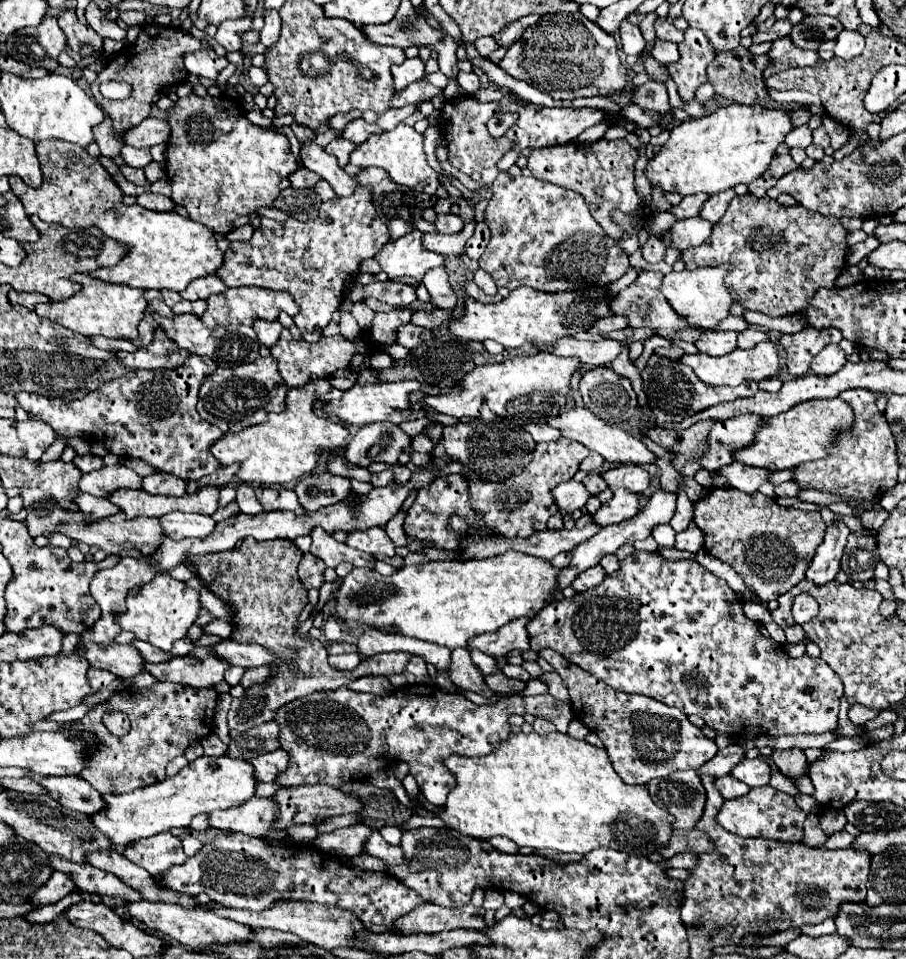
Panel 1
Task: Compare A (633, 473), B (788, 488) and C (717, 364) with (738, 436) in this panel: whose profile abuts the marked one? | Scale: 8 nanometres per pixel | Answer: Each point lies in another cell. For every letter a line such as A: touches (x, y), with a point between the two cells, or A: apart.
A: apart
B: apart
C: apart

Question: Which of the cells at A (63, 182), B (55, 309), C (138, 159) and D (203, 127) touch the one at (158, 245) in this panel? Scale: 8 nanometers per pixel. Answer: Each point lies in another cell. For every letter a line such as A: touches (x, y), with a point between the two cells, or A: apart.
A: touches (106, 211)
B: touches (116, 283)
C: apart
D: touches (202, 224)

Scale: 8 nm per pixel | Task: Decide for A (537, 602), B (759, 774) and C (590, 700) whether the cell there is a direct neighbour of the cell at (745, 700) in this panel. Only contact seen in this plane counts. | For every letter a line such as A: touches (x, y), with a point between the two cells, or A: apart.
A: touches (545, 606)
B: apart
C: touches (610, 686)

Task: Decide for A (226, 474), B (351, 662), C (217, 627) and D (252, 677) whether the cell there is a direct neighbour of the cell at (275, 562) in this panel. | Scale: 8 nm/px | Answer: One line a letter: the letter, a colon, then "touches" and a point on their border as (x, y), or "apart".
A: apart
B: touches (341, 670)
C: touches (233, 628)
D: touches (263, 682)

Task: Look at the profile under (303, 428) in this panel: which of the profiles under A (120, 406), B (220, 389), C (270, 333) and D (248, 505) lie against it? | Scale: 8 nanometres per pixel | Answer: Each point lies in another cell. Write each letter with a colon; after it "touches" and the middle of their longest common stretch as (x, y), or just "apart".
A: touches (212, 452)
B: touches (267, 416)
C: apart
D: touches (248, 482)

